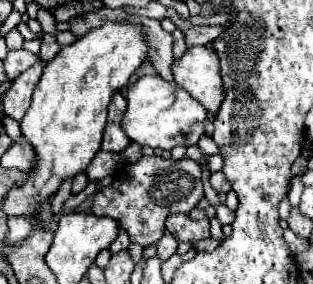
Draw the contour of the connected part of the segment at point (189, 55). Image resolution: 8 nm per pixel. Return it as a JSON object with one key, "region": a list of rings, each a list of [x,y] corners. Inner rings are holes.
{"region":[[[191,46],[187,52],[173,60],[171,66],[175,84],[185,88],[195,100],[215,114],[221,106],[221,74],[217,54],[209,46]]]}

